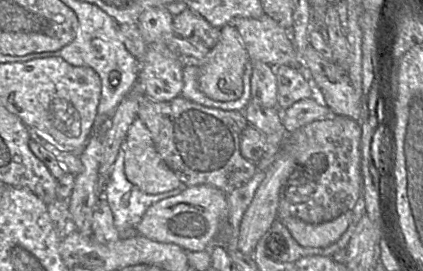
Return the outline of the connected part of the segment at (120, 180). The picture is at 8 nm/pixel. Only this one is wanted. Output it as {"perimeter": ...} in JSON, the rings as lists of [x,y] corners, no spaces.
{"perimeter":[[[122,147],[103,190],[102,197],[110,207],[114,225],[121,238],[138,235],[138,225],[147,209],[154,203],[178,195],[187,185],[160,194],[147,194],[134,186],[124,173],[124,152]]]}

